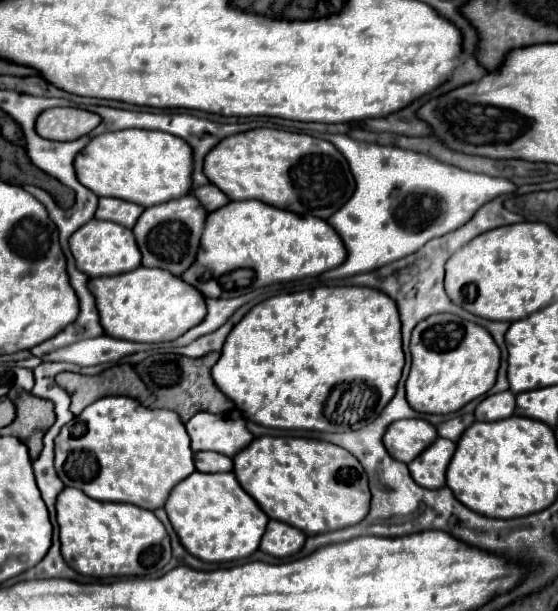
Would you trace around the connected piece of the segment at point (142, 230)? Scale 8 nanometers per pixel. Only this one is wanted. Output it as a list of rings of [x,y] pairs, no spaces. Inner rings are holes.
[[[193,194],[145,208],[133,226],[133,234],[141,250],[141,266],[163,268],[175,276],[185,272],[185,268],[189,268],[197,256],[199,238],[205,228],[205,216],[207,212],[201,208],[201,204],[197,204],[197,198]]]

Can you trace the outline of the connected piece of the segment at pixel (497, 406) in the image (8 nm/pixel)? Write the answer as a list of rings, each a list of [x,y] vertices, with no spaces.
[[[499,392],[493,396],[487,396],[479,402],[475,408],[477,420],[503,420],[513,416],[515,412],[515,394],[513,392]]]

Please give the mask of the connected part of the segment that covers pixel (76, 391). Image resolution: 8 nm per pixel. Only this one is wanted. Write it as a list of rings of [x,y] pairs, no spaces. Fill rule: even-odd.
[[[117,364],[97,376],[81,376],[73,372],[61,372],[55,376],[57,384],[65,388],[71,396],[71,412],[79,416],[83,408],[93,404],[103,396],[125,394],[129,398],[139,400],[141,404],[151,404],[153,396],[147,386],[141,382],[137,372],[133,372],[131,364]]]

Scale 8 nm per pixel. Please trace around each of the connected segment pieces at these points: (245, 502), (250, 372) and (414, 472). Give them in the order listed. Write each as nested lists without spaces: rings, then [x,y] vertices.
[[[193,472],[173,488],[165,510],[187,552],[205,562],[233,562],[251,556],[259,548],[269,522],[259,504],[241,488],[241,484],[237,484],[233,472]]]
[[[317,286],[313,290],[293,292],[293,294],[281,294],[267,298],[265,302],[253,306],[243,320],[231,330],[227,336],[221,358],[213,366],[213,380],[217,388],[235,402],[235,406],[245,414],[247,420],[257,422],[267,428],[281,428],[281,430],[317,430],[317,432],[351,432],[359,430],[365,424],[373,422],[385,404],[393,398],[397,382],[401,378],[403,370],[403,348],[401,348],[401,320],[397,312],[395,300],[391,300],[387,294],[375,288],[363,288],[363,286]]]
[[[437,438],[417,460],[409,464],[409,472],[419,486],[425,488],[443,488],[445,486],[445,472],[451,456],[455,454],[455,442],[447,438]]]

